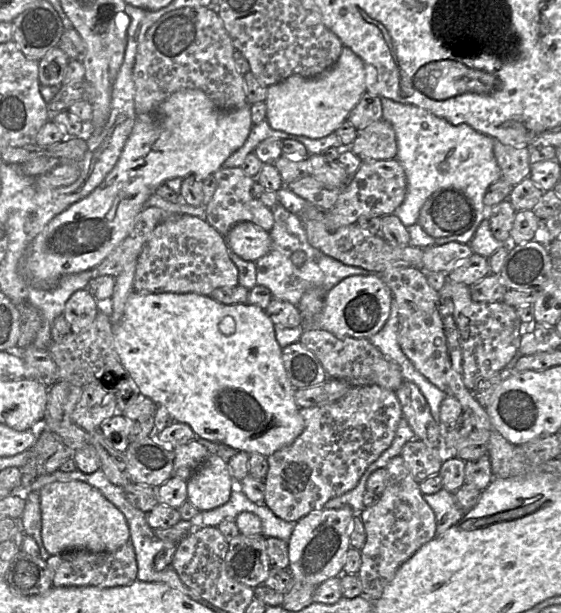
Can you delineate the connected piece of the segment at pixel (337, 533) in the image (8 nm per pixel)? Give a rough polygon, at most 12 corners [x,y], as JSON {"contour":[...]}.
{"contour":[[312,512],[287,542],[293,579],[341,576],[355,513]]}

